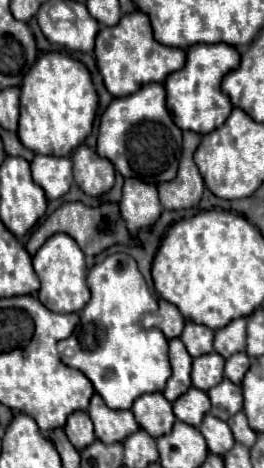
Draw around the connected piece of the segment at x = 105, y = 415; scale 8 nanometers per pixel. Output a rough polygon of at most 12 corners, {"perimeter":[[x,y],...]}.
{"perimeter":[[94,394],[88,414],[96,438],[124,442],[138,422],[130,410],[112,410]]}

